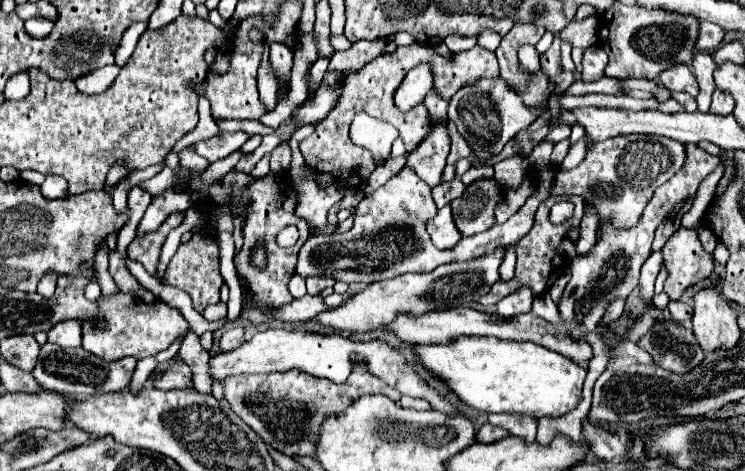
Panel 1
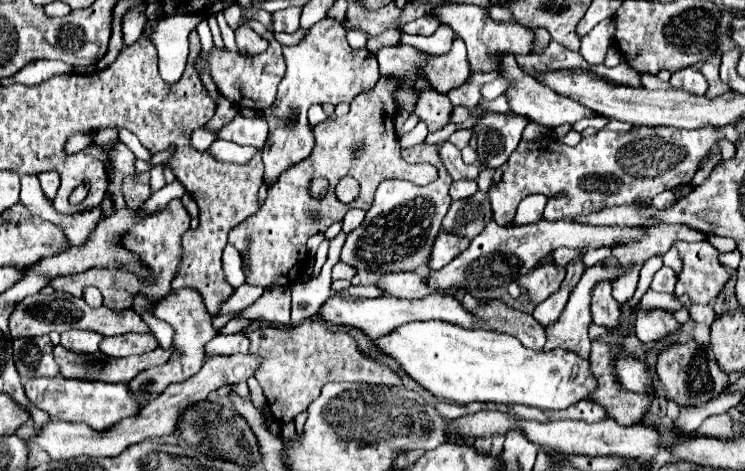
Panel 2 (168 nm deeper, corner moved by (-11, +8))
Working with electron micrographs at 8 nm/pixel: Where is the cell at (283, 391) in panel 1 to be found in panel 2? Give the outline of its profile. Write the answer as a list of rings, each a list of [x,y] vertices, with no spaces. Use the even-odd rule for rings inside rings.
[[[303,320],[295,328],[265,326],[247,332],[247,336],[251,340],[249,352],[263,356],[263,364],[257,368],[255,378],[267,396],[271,414],[281,424],[293,422],[297,414],[305,412],[327,382],[367,382],[385,386],[401,384],[397,372],[363,354],[351,334],[329,330],[321,320]]]

